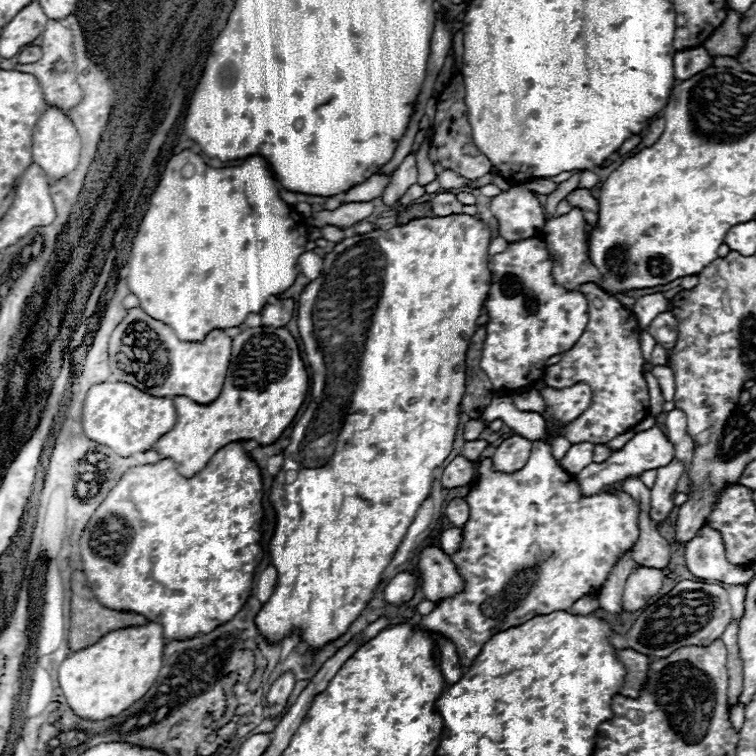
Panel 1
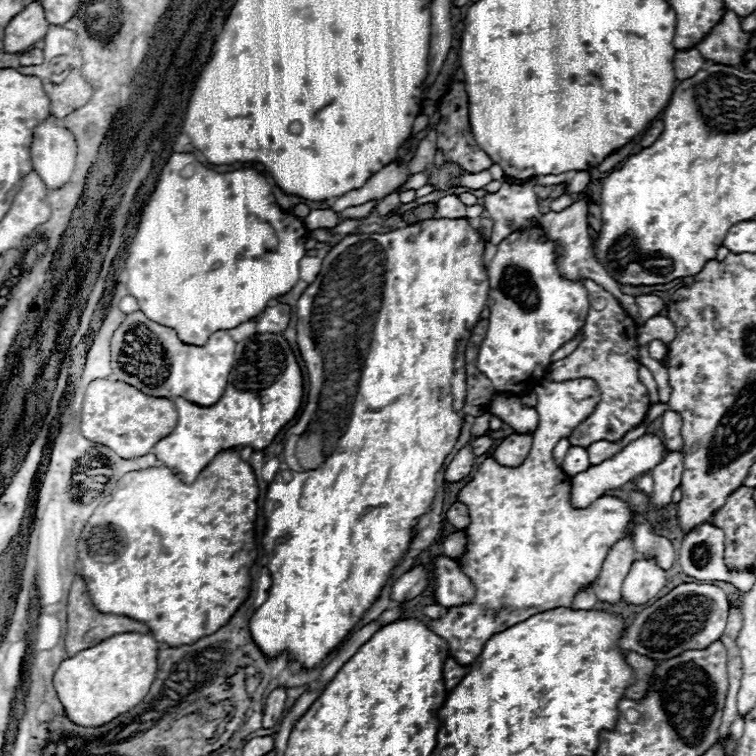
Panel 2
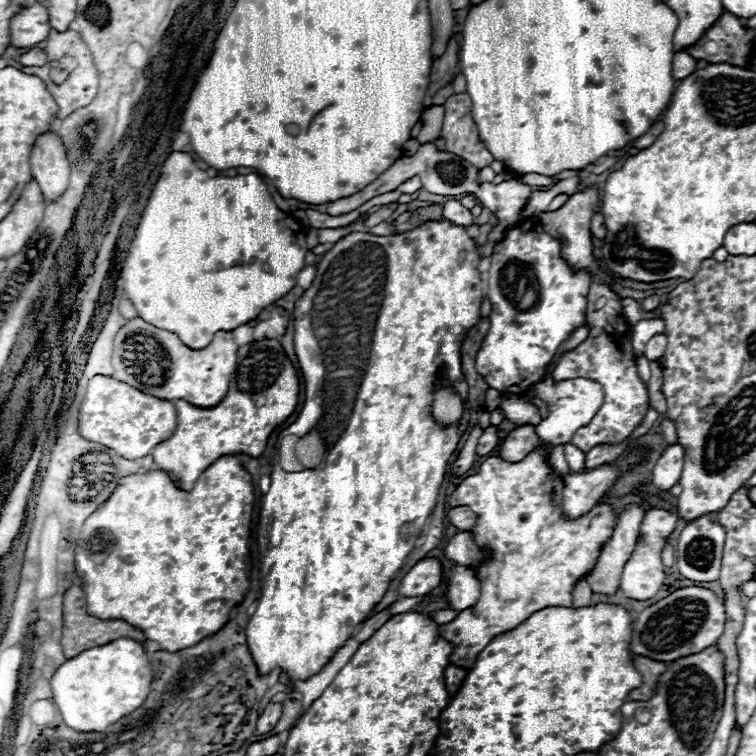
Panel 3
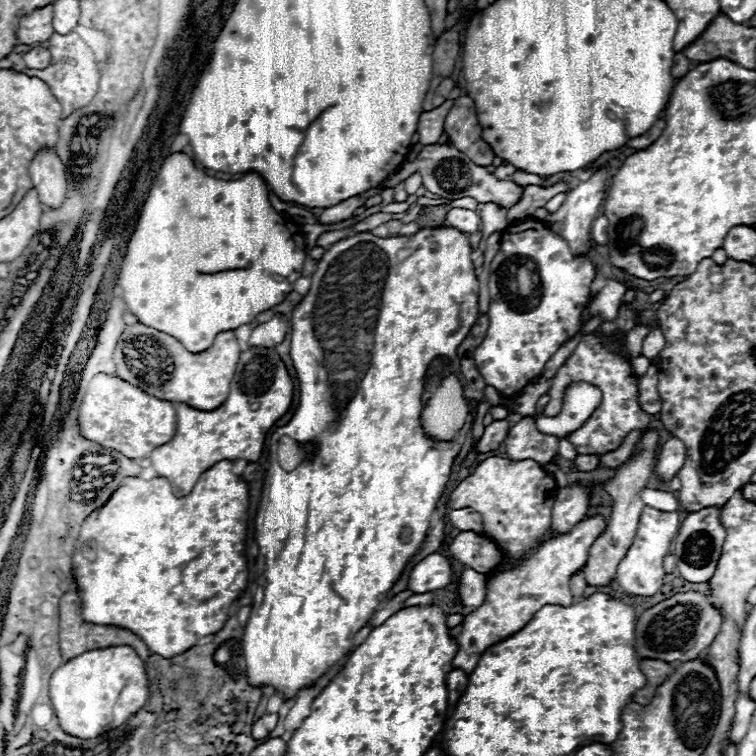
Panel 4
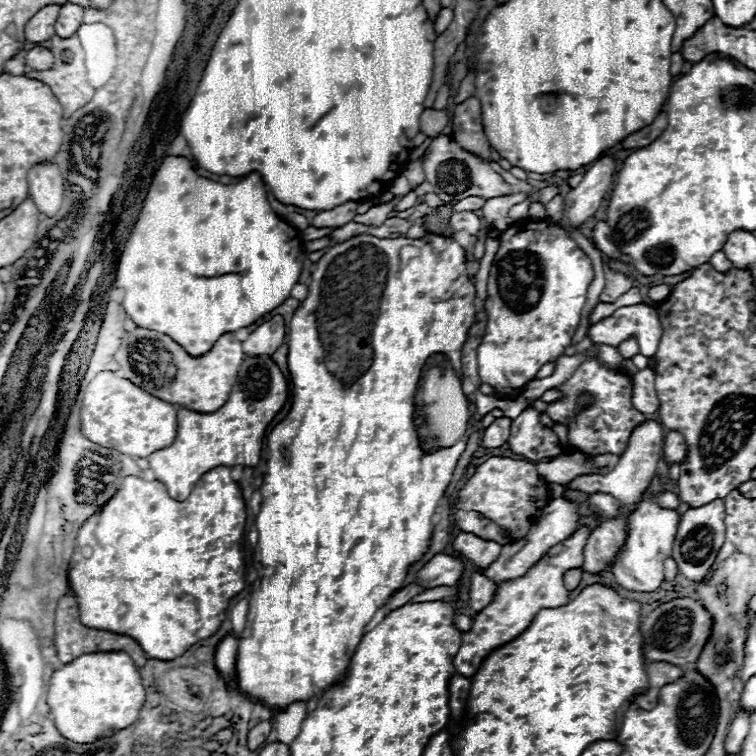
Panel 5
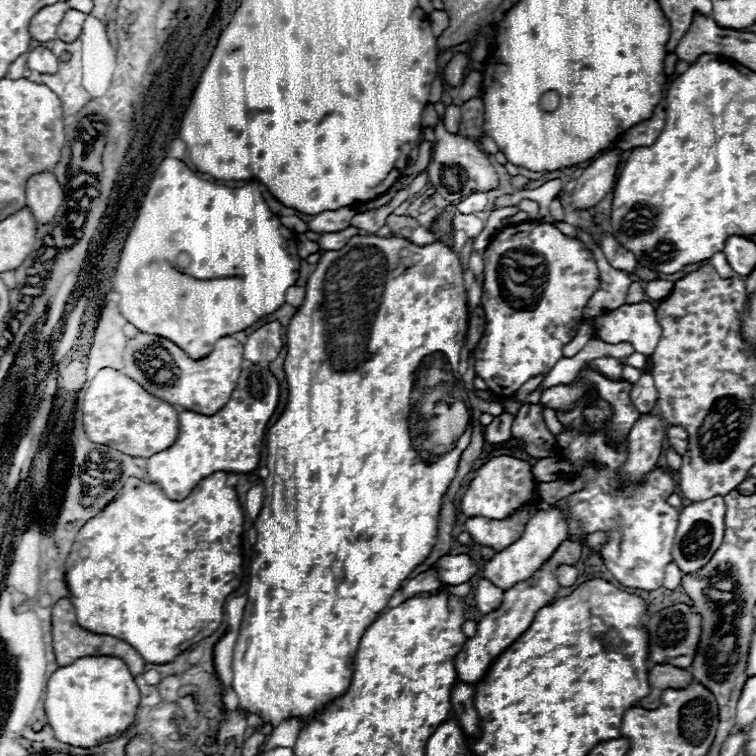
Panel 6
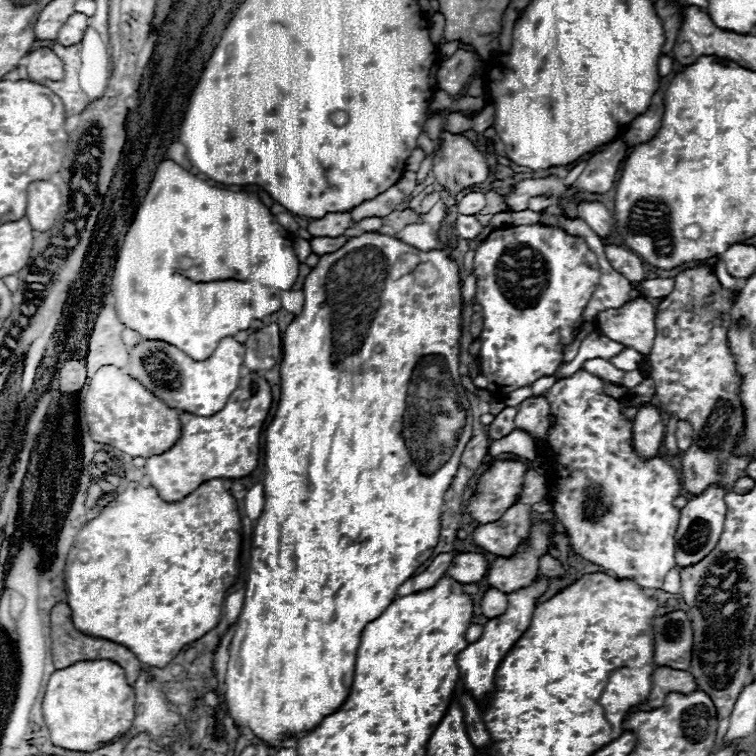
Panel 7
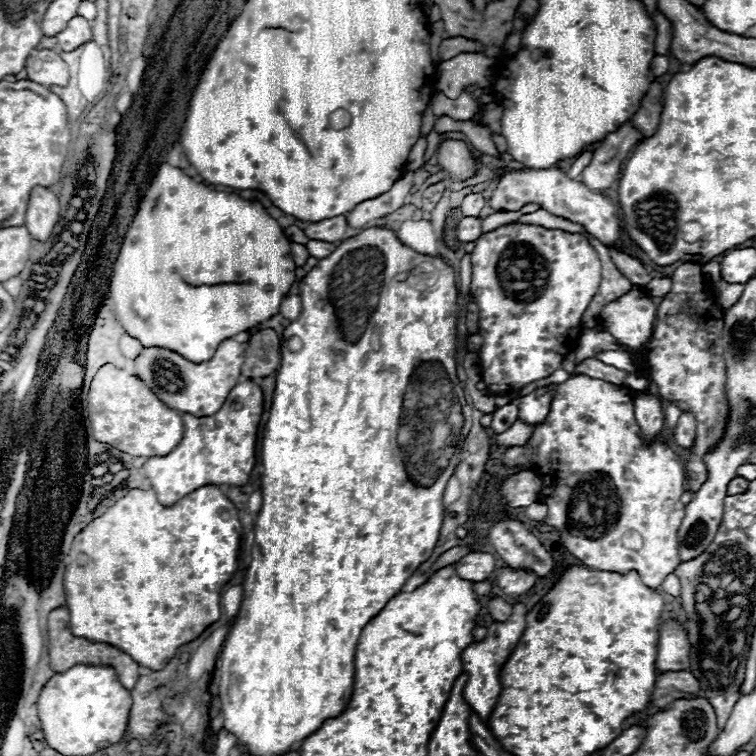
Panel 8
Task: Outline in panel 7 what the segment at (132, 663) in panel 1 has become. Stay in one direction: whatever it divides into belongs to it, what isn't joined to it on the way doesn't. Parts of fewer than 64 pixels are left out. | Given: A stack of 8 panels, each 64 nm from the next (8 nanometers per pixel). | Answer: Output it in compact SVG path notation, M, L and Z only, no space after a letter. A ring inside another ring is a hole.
M82 660L68 668L56 670L50 676L42 702L42 712L44 712L44 722L50 730L50 740L56 746L80 750L80 752L92 752L104 746L106 742L120 738L122 734L128 732L134 720L134 704L136 704L136 694L134 688L128 684L122 666L118 666L112 660Z

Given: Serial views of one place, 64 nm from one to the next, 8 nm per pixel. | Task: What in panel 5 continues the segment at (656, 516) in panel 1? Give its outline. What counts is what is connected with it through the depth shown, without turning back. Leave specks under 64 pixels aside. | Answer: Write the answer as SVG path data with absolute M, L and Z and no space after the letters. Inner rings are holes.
M668 432L666 434L666 440L664 440L664 460L668 464L674 464L674 462L682 462L686 458L686 442L684 442L684 436L680 432Z

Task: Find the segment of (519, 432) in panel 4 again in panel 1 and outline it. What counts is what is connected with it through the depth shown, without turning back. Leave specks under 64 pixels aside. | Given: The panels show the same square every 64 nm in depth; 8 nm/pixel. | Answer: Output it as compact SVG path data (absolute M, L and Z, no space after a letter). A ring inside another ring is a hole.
M512 436L498 446L496 454L492 456L492 464L498 472L512 474L512 472L526 466L526 460L530 458L530 452L532 452L532 442L530 440L526 440L522 436Z

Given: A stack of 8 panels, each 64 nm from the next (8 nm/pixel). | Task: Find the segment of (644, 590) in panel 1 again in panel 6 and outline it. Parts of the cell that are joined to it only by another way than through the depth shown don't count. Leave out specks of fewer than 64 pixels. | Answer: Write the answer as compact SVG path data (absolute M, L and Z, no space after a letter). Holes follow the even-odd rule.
M572 430L556 436L558 448L568 460L582 460L580 476L586 480L586 488L568 496L566 512L570 520L578 520L584 536L596 530L612 532L612 540L604 546L602 562L616 576L616 580L626 588L638 590L656 590L662 586L664 568L672 562L672 544L678 528L678 510L672 508L666 500L674 494L674 478L664 468L650 472L640 488L626 488L624 492L614 490L614 478L618 466L626 460L626 442L614 450L606 444L604 432L598 432L590 438L580 436Z

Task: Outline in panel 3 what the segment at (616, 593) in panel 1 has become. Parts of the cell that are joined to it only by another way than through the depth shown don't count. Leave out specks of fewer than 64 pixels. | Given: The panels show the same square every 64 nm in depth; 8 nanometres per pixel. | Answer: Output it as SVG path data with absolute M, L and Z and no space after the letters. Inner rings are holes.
M630 504L620 510L620 522L614 528L612 538L604 544L594 570L586 576L586 582L596 594L614 596L618 592L620 576L624 564L630 560L634 552L636 536L640 532L642 520L644 520L644 512L640 510L638 504Z

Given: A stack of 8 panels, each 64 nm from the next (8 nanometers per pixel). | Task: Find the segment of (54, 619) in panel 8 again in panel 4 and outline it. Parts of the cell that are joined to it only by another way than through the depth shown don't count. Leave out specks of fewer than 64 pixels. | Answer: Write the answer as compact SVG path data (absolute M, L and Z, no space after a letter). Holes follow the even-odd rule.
M72 590L72 592L66 592L60 600L60 654L62 654L62 660L70 660L70 658L76 658L88 650L96 650L96 648L108 648L108 646L118 646L118 644L130 644L138 656L142 656L142 660L148 660L150 658L150 650L148 646L144 644L144 640L140 636L136 636L134 632L126 630L126 628L118 628L118 626L98 626L98 624L92 624L92 622L84 622L82 618L82 598L80 598L80 592L78 590Z

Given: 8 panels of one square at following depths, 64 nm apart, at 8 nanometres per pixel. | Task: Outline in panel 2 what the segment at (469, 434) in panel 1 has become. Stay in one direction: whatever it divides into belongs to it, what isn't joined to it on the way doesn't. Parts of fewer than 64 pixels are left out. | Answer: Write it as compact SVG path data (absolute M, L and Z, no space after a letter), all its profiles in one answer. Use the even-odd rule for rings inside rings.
M488 412L482 414L482 416L478 416L478 418L474 420L472 428L470 428L470 436L478 438L478 436L486 434L486 432L488 432L488 422L490 422L490 414L488 414Z

